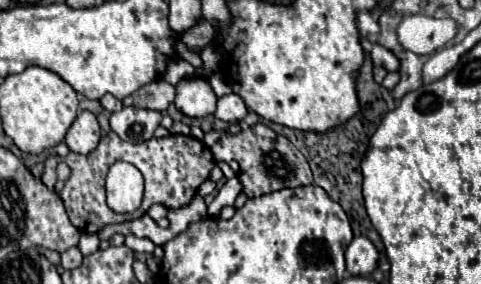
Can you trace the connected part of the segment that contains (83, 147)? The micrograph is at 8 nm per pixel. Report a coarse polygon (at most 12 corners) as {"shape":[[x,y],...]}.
{"shape":[[82,110],[64,142],[72,152],[90,154],[102,130],[96,116]]}

